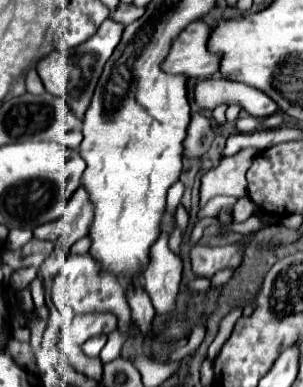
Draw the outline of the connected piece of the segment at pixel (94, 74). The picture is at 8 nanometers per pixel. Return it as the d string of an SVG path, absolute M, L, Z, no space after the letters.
M106 19L100 29L86 41L82 43L80 47L68 51L68 53L60 53L60 51L52 51L50 55L46 55L36 71L46 87L48 93L52 95L58 95L58 97L64 97L68 101L68 105L72 107L74 115L76 117L84 117L84 111L88 109L88 103L92 99L92 93L94 93L94 87L100 79L100 73L104 69L104 63L110 59L110 53L116 49L116 45L120 43L120 37L122 37L122 31L124 31L124 25L112 21L112 19Z

